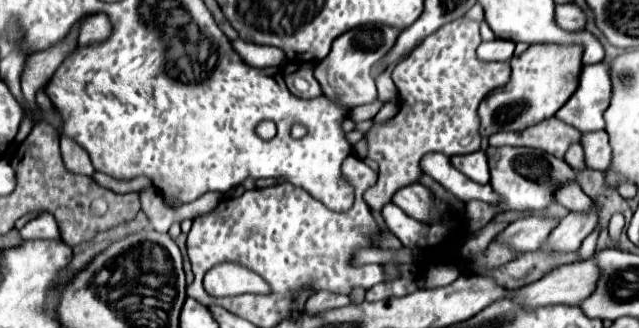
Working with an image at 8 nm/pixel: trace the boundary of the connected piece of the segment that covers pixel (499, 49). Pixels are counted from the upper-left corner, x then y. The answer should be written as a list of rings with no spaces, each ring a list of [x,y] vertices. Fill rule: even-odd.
[[[493,39],[493,41],[483,41],[477,47],[477,57],[481,61],[509,61],[513,57],[513,51],[515,51],[515,43]]]

